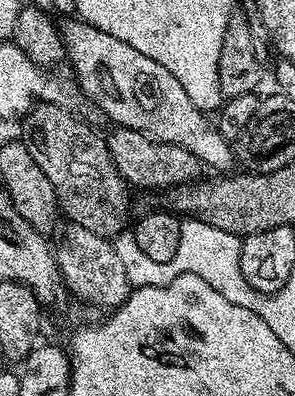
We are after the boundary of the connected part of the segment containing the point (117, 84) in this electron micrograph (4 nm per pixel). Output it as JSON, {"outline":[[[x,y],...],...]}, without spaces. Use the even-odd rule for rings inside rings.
{"outline":[[[70,19],[60,28],[66,60],[83,94],[111,120],[111,125],[136,130],[156,142],[182,144],[205,167],[207,164],[215,168],[215,173],[226,174],[233,169],[230,167],[235,167],[236,152],[232,144],[221,136],[211,117],[196,107],[184,86],[160,62],[148,58],[148,54],[140,54],[140,50],[132,50],[128,42],[112,38],[112,34],[104,34],[88,22]]]}

